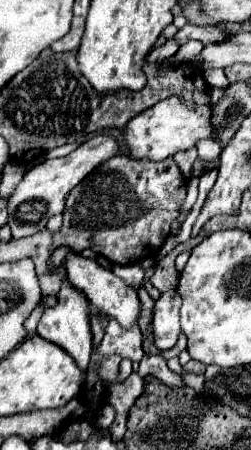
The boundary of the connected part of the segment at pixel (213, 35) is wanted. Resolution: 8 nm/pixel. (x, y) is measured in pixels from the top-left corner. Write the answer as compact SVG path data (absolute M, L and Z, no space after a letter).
M187 24L185 28L181 28L175 36L175 40L179 44L185 44L189 42L191 38L203 42L203 46L209 46L209 44L221 44L221 42L227 42L231 38L231 32L225 32L221 26L193 26L193 24Z

